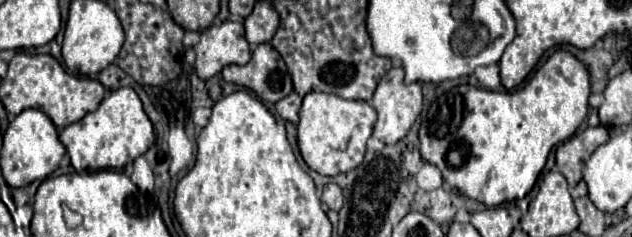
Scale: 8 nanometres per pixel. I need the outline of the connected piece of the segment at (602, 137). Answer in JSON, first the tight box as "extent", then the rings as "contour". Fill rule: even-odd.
{"extent":[557,126,609,186],"contour":[[[589,126],[585,132],[557,146],[557,166],[559,172],[567,178],[569,186],[577,186],[577,182],[583,178],[585,158],[607,140],[609,140],[609,132],[605,126],[595,126],[595,128]]]}

